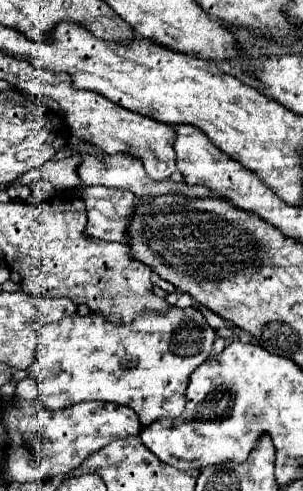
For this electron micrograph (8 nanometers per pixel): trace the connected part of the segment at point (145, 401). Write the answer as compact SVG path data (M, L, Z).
M173 307L169 313L143 313L131 325L113 325L99 313L87 317L71 315L57 323L49 323L39 333L39 345L35 361L29 367L29 375L39 383L39 401L49 411L61 411L81 401L111 401L131 407L143 427L161 417L179 417L185 411L185 389L191 373L209 359L217 331L211 329L195 307Z

